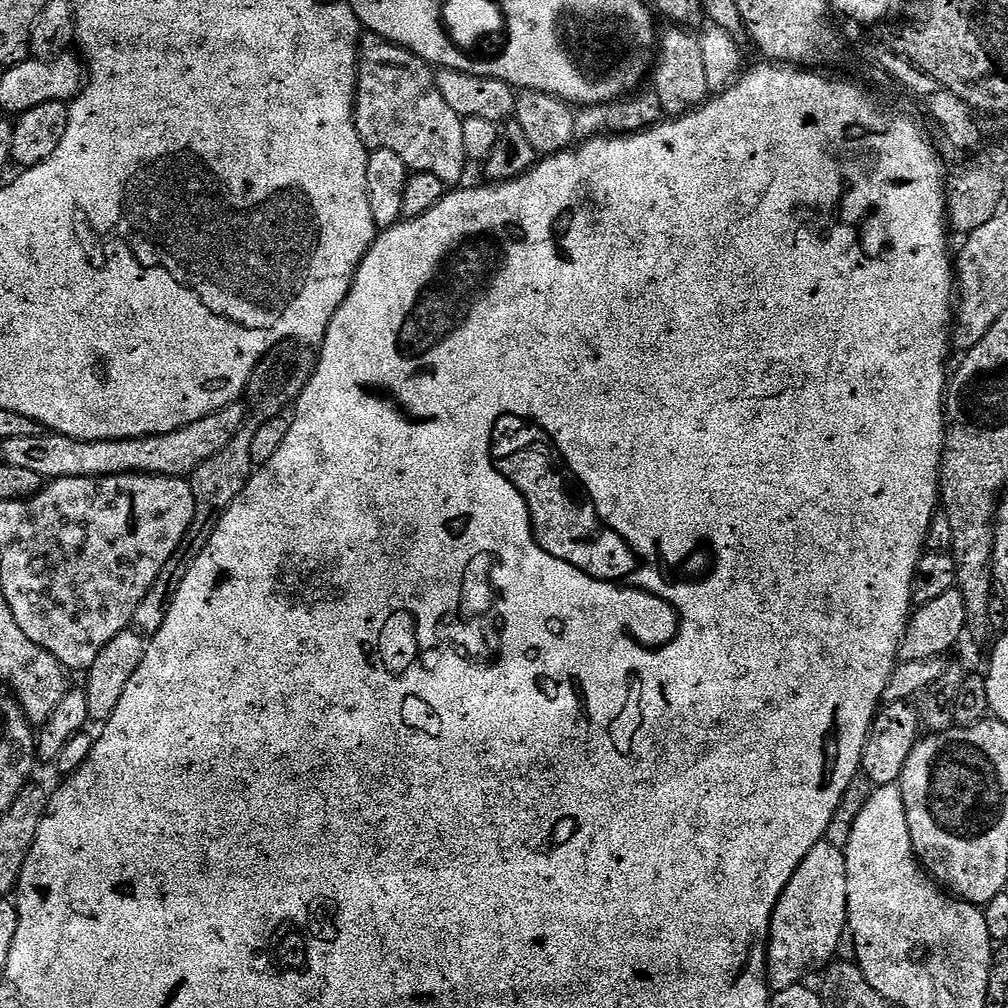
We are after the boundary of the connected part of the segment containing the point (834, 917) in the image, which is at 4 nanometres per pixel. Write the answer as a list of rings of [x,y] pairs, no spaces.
[[[827,838],[813,846],[810,854],[806,854],[806,858],[798,866],[798,870],[790,878],[790,882],[786,886],[786,890],[780,895],[778,906],[772,915],[772,931],[768,933],[768,983],[773,993],[781,992],[787,988],[794,987],[795,984],[807,981],[807,976],[811,974],[815,968],[823,969],[825,966],[833,963],[837,959],[836,951],[840,948],[840,939],[845,939],[846,929],[848,928],[848,867],[846,866],[846,858],[841,848],[834,846]]]

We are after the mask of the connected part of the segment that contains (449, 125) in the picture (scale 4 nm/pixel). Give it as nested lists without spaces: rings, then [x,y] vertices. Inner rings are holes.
[[[372,38],[369,44],[367,41],[363,45],[362,59],[358,65],[356,129],[369,149],[385,148],[393,151],[413,173],[424,172],[425,177],[433,176],[446,186],[456,186],[463,181],[460,179],[463,178],[464,171],[470,167],[463,138],[464,120],[443,98],[436,84],[436,75],[433,65],[397,44],[389,44],[387,39]]]

